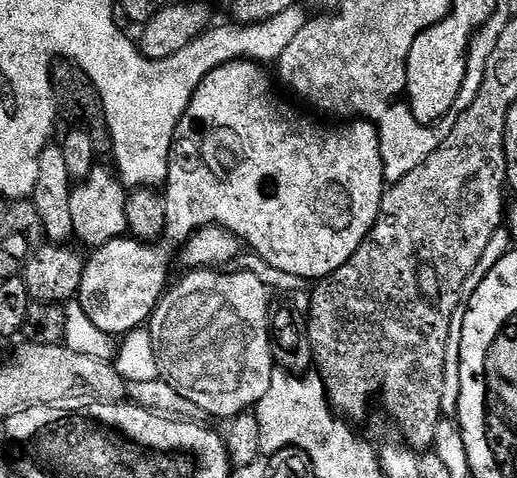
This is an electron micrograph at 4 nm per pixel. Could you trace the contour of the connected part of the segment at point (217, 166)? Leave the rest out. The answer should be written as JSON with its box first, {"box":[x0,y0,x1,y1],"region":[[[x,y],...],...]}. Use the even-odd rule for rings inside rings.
{"box":[165,58,385,278],"region":[[[246,58],[241,60],[231,60],[227,64],[220,64],[218,68],[215,68],[205,77],[202,77],[197,86],[197,90],[192,92],[189,106],[184,108],[183,116],[179,120],[179,125],[175,131],[175,143],[171,146],[171,159],[167,166],[167,178],[165,181],[165,197],[167,201],[167,229],[166,229],[166,239],[171,240],[180,240],[180,242],[186,242],[190,239],[196,231],[201,228],[206,227],[207,225],[214,225],[218,222],[218,225],[224,226],[236,233],[240,238],[242,238],[246,243],[252,244],[250,246],[258,255],[262,256],[263,259],[275,265],[278,268],[282,268],[287,272],[292,272],[294,275],[299,275],[304,278],[322,278],[324,276],[331,276],[337,271],[341,266],[345,266],[345,262],[349,262],[349,258],[353,258],[353,254],[363,245],[363,239],[371,233],[372,228],[374,228],[375,223],[378,222],[381,209],[383,207],[383,198],[385,195],[385,175],[384,175],[384,165],[383,165],[383,154],[382,146],[380,144],[380,132],[378,127],[375,124],[371,123],[369,120],[360,119],[359,124],[322,124],[319,120],[314,120],[311,116],[302,116],[281,93],[275,89],[276,81],[273,79],[271,81],[271,76],[266,72],[264,65],[262,63],[248,60]]]}

